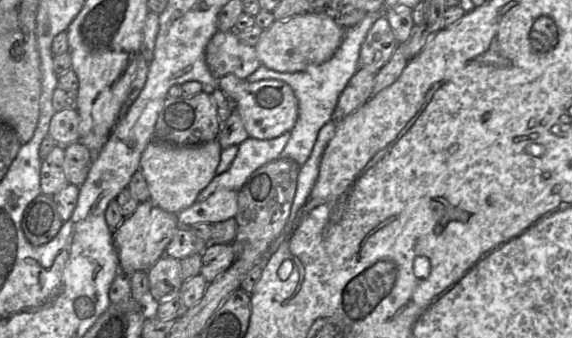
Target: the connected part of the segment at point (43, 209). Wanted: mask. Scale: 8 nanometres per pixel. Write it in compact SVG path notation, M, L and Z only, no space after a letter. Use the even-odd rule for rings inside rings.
M41 193L26 207L21 227L31 245L42 246L58 234L63 223L53 198Z

